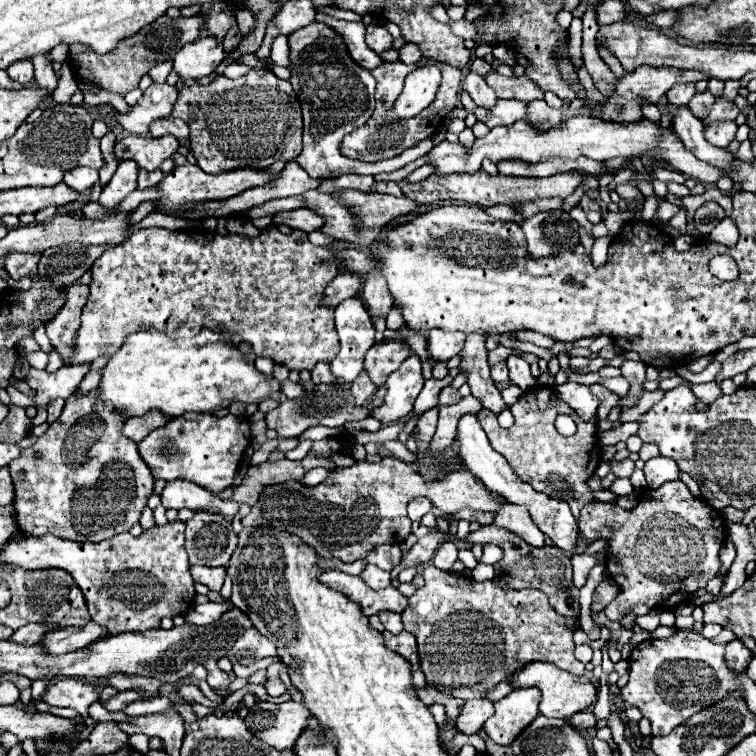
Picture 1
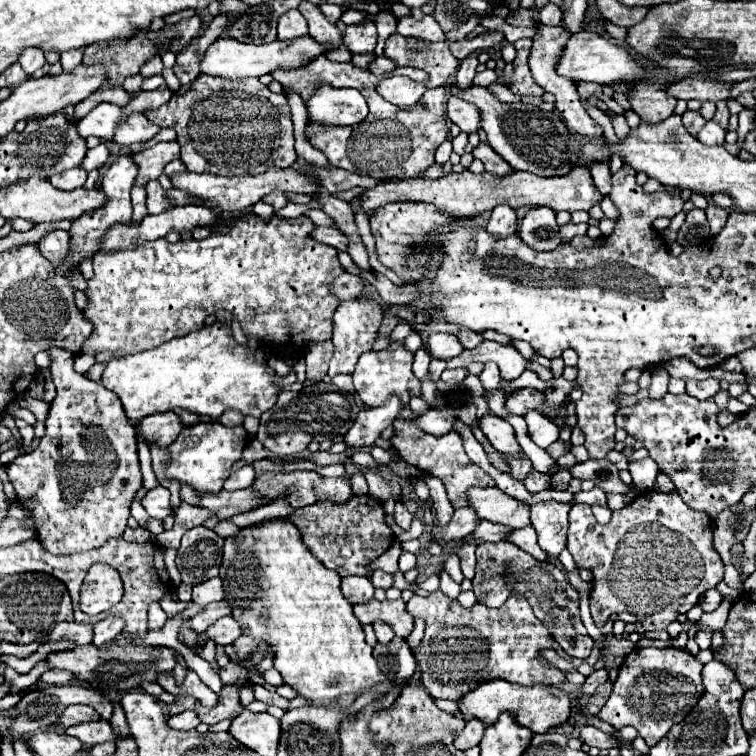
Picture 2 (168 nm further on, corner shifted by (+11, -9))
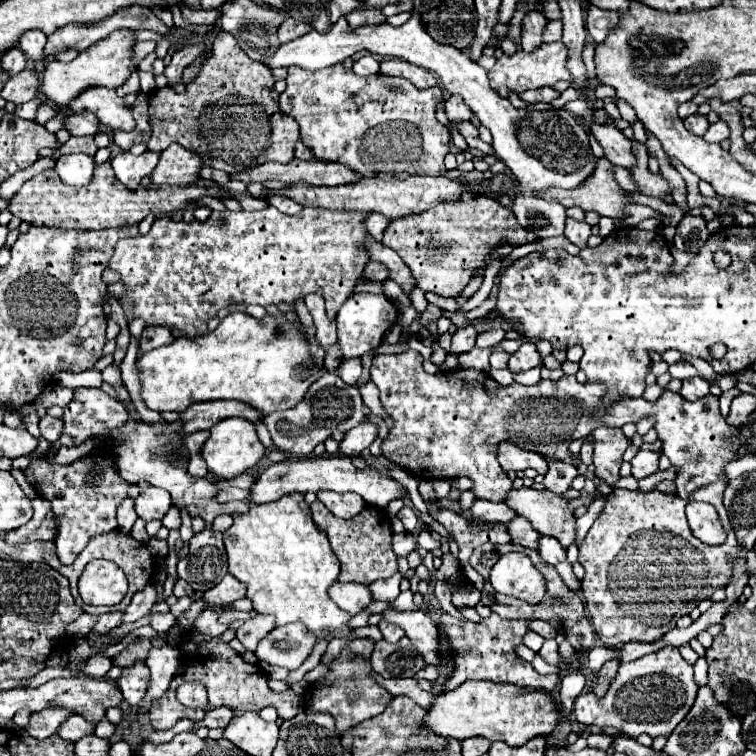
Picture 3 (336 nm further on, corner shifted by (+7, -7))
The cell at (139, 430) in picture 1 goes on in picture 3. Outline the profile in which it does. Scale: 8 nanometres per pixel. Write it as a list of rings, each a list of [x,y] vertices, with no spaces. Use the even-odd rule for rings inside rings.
[[[201,402],[181,412],[179,422],[183,432],[191,434],[199,430],[209,430],[215,422],[223,418],[233,418],[233,416],[247,418],[249,422],[257,422],[261,418],[257,410],[253,410],[251,406],[245,406],[243,402]]]

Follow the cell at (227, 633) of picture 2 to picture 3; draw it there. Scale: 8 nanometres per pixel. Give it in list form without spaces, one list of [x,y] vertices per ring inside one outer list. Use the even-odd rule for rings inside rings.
[[[253,616],[249,620],[245,620],[237,630],[235,630],[235,638],[247,648],[247,650],[255,650],[257,642],[269,632],[275,628],[275,622],[273,618],[267,618],[267,616]]]

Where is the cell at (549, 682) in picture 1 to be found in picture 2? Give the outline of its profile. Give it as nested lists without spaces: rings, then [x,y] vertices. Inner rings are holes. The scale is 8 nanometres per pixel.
[[[507,680],[483,682],[477,688],[473,688],[471,692],[467,692],[465,696],[461,696],[461,700],[457,700],[457,704],[461,710],[461,718],[467,722],[481,720],[485,726],[491,726],[499,720],[499,714],[509,712],[517,720],[517,724],[529,728],[533,734],[545,734],[551,728],[563,724],[571,712],[569,696],[563,690],[543,686],[543,684],[537,684],[537,686],[509,684]]]

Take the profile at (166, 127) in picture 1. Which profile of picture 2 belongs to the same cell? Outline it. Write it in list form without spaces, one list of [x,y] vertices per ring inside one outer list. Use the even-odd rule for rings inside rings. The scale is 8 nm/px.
[[[133,112],[133,116],[129,116],[129,120],[121,120],[121,124],[117,126],[117,132],[115,132],[113,140],[117,144],[123,144],[123,146],[145,144],[157,132],[159,132],[159,128],[155,124],[151,124],[145,116],[137,116],[137,112]]]

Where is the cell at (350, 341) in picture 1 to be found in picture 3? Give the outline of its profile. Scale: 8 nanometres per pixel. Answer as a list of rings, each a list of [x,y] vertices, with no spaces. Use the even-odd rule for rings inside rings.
[[[357,292],[351,294],[347,302],[341,306],[335,322],[337,322],[339,348],[343,352],[343,360],[361,358],[365,352],[375,350],[383,342],[385,330],[397,322],[397,306],[391,300],[387,300],[383,294]]]

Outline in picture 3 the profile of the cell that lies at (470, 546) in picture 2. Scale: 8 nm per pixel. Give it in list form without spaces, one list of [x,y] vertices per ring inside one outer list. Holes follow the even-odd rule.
[[[427,480],[419,484],[419,492],[421,492],[423,500],[427,502],[427,506],[431,510],[431,516],[439,518],[439,522],[447,528],[447,532],[457,542],[457,546],[459,546],[459,562],[461,562],[461,568],[463,568],[463,578],[467,582],[471,582],[475,588],[481,590],[483,588],[483,578],[481,578],[481,574],[477,574],[477,570],[471,568],[469,556],[477,546],[481,546],[485,542],[507,544],[509,534],[505,530],[505,524],[501,524],[501,526],[473,526],[473,522],[469,522],[467,518],[463,518],[461,514],[457,514],[453,510],[439,510],[437,506],[431,506],[429,502],[437,500],[437,498],[435,498],[431,482],[427,482]]]

